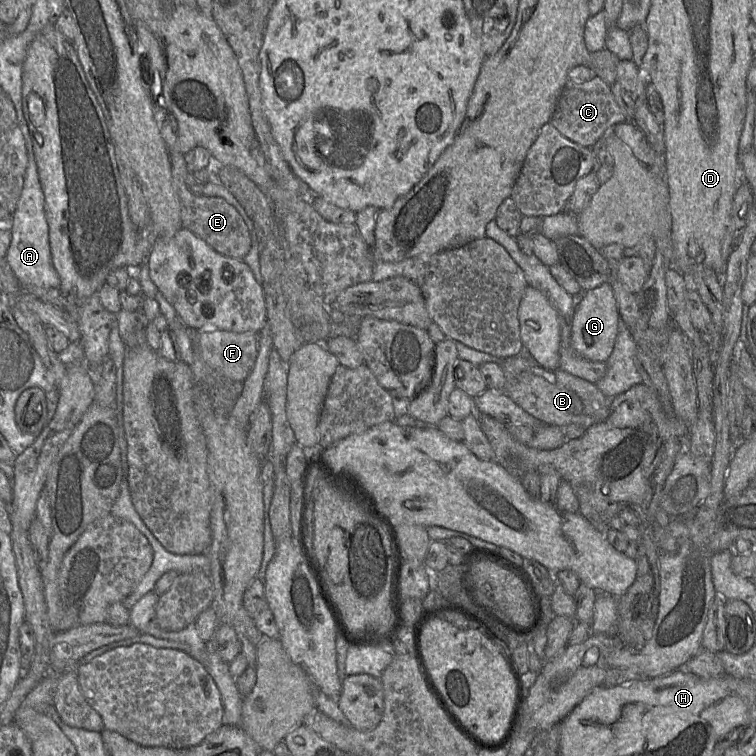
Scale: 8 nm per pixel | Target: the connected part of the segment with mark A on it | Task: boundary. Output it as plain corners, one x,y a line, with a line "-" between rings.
26,121
23,134
28,155
24,185
20,199
12,213
10,225
11,242
4,263
8,265
19,280
21,287
59,288
60,278
53,266
49,244
49,226
45,214
45,195
38,174
37,162
33,151
33,141
29,135

